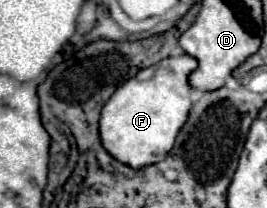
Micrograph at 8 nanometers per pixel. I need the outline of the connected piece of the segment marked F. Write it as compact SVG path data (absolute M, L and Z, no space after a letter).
M188 54L164 58L158 64L144 68L138 76L120 86L104 104L100 116L100 138L104 148L130 168L144 168L162 162L190 114L190 82L188 76L198 68L198 60Z

